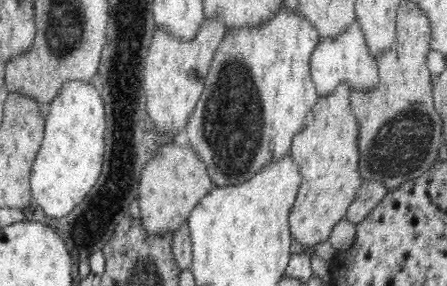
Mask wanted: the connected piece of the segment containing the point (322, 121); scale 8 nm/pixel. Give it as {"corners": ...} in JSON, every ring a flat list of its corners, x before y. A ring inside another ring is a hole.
{"corners":[[343,82,330,95,320,95,319,101,311,109,311,119,303,125,302,131,299,131,291,144,290,153,292,153,293,162,297,163,301,183,289,214,289,230,292,237,307,250,313,250,318,243,329,240,334,225,347,215,347,210,353,203,363,181,359,172,358,137,360,137,360,131,358,119,354,116,351,105,351,91,350,85]]}

